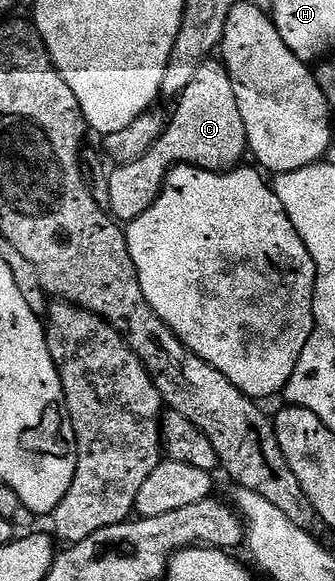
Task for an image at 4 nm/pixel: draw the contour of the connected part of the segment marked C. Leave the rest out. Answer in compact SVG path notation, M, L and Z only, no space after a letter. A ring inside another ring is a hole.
M223 61L202 63L194 72L194 81L184 89L175 106L176 111L170 114L164 134L153 144L152 150L146 152L142 160L116 166L109 173L110 204L107 209L117 223L138 220L138 216L158 200L160 189L175 166L197 166L222 174L236 169L249 153L246 124L242 124L242 112L238 112L238 100L234 100L234 84L230 84Z

